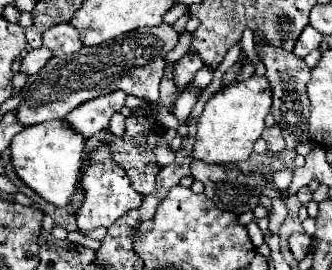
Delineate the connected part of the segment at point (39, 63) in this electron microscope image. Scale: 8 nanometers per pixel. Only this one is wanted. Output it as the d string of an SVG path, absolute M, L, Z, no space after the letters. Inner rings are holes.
M38 47L38 49L30 49L28 55L22 59L22 65L20 65L20 71L24 71L26 75L34 75L38 73L46 61L52 57L52 51L46 49L46 47Z

